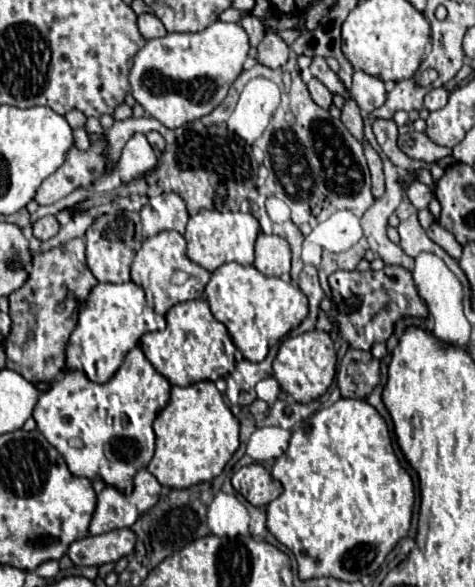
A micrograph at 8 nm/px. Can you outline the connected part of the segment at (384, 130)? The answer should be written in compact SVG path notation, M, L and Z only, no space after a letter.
M373 119L373 133L377 137L377 143L381 145L383 153L397 165L397 167L403 167L403 169L411 169L411 171L417 171L417 179L425 185L429 185L430 188L434 187L435 181L431 179L431 173L429 169L425 167L425 163L419 163L419 161L413 161L409 157L405 157L405 153L399 151L397 147L397 125L393 119Z

